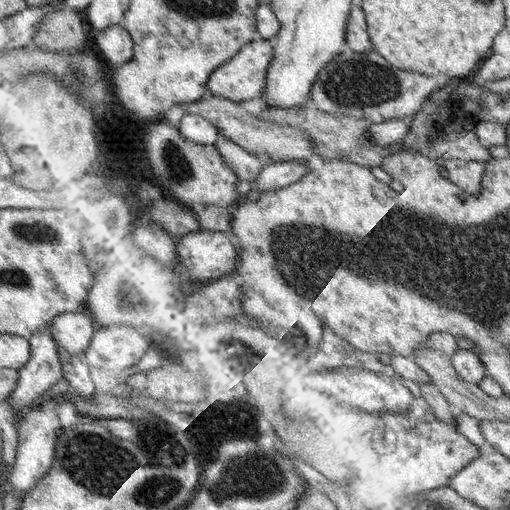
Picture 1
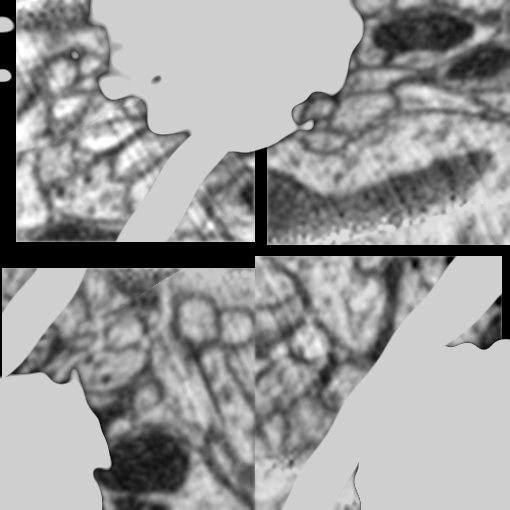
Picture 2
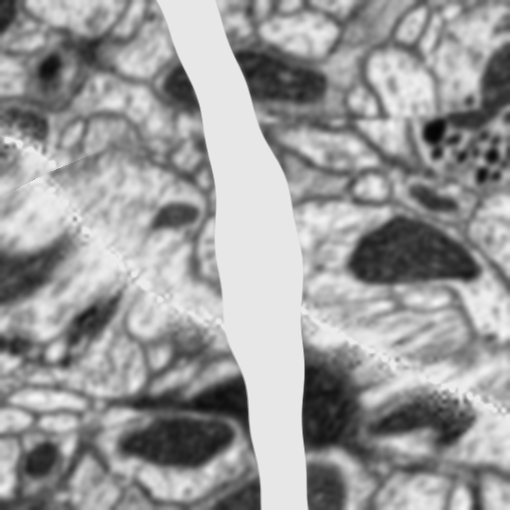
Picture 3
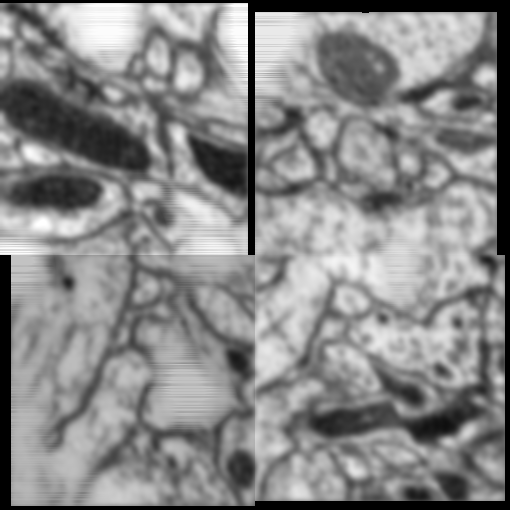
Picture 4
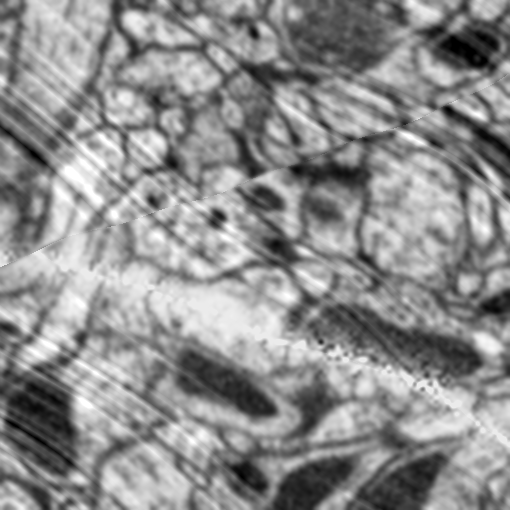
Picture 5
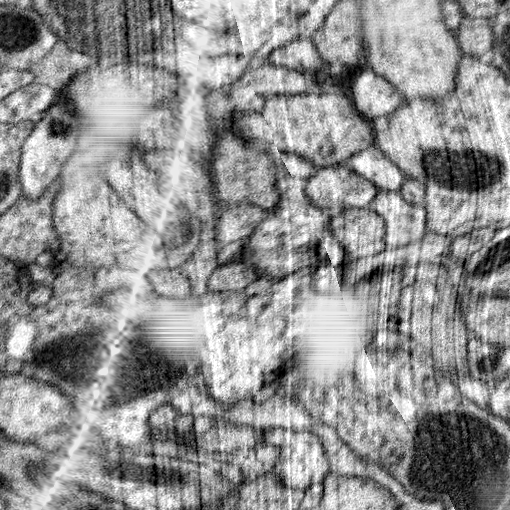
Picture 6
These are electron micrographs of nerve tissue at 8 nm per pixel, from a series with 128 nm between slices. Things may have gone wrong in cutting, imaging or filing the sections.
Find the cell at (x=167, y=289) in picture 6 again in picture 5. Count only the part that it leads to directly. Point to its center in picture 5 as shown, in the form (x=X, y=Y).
(x=316, y=277)

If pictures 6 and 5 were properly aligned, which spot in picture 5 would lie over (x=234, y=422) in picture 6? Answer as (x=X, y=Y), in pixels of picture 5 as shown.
(x=286, y=411)

